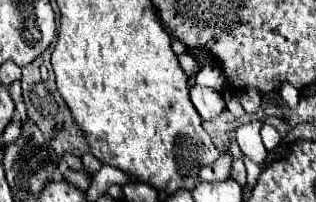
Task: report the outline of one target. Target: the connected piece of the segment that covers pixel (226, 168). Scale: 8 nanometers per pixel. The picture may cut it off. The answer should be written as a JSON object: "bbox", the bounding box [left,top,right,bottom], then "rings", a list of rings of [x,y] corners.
{"bbox":[201,154,233,182],"rings":[[[225,154],[215,164],[201,170],[201,180],[223,182],[223,178],[231,178],[231,168],[233,168],[233,158],[231,158],[231,154]]]}

